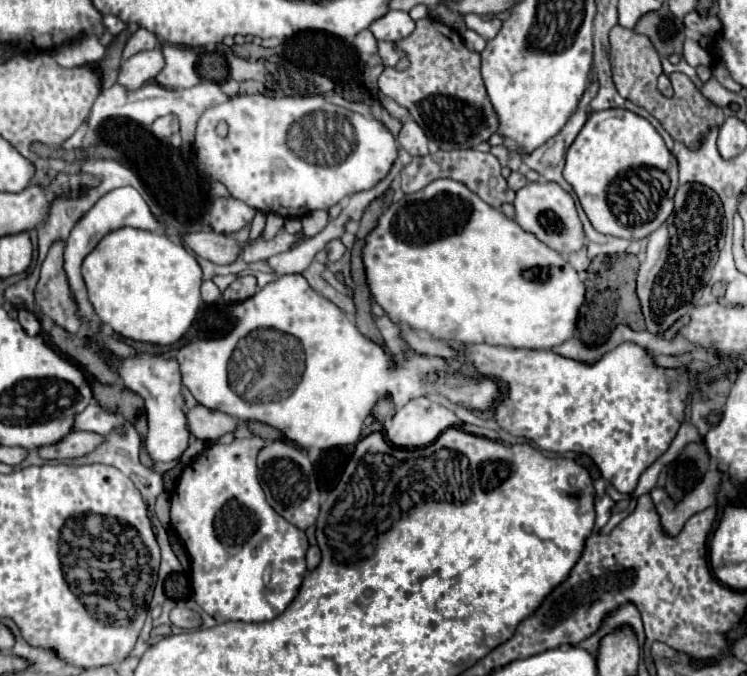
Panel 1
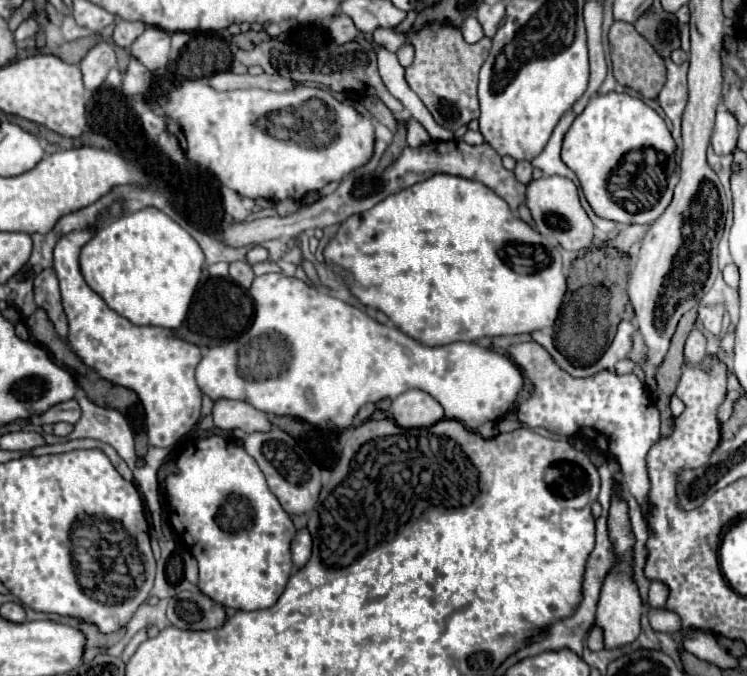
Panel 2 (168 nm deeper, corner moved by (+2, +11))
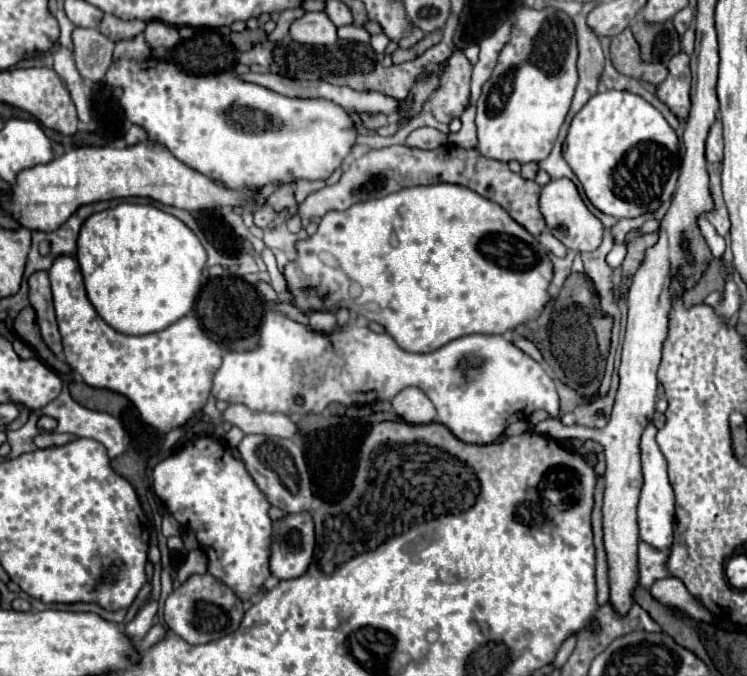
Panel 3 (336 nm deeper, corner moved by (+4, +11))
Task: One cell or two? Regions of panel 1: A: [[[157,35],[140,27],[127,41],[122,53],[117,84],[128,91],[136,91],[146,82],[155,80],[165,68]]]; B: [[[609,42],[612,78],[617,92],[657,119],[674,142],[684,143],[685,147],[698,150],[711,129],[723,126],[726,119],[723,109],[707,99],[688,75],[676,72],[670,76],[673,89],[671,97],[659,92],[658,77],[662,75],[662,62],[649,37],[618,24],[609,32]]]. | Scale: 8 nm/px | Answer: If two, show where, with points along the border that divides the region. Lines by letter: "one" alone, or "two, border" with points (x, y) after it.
A: two, border (158, 47), (136, 52), (122, 62)
B: one

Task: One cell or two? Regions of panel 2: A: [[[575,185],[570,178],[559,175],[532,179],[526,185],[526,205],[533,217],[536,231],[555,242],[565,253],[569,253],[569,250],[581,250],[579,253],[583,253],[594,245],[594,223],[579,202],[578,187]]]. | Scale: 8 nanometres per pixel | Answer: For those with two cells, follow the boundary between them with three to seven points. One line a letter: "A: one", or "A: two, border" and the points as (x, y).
A: one

